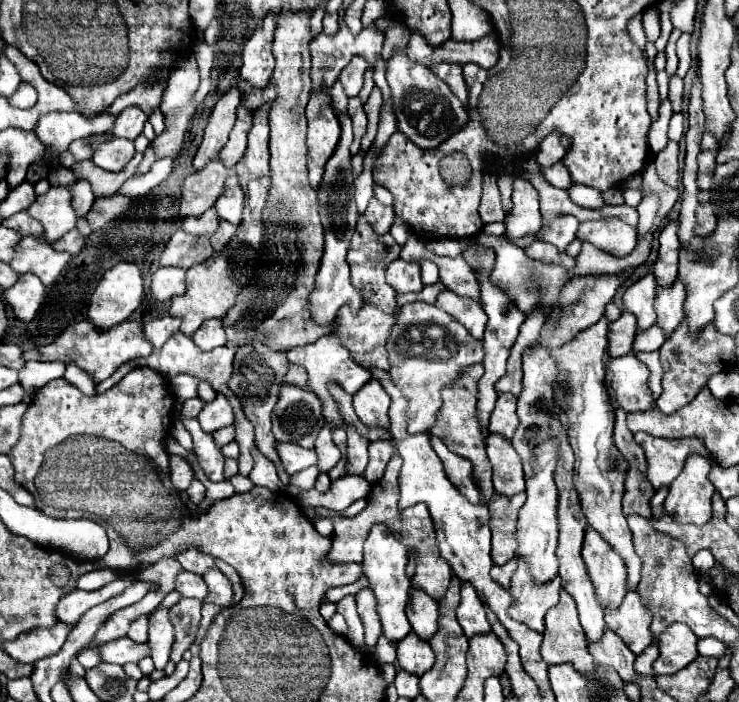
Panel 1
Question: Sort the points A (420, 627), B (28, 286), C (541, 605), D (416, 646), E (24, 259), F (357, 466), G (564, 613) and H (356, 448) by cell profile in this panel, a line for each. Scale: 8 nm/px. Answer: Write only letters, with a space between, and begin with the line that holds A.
A
B
C
D
E
F H
G

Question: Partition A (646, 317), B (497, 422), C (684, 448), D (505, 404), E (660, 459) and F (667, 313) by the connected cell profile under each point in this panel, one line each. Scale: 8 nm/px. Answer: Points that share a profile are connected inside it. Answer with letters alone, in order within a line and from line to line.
A
B D
C E
F

